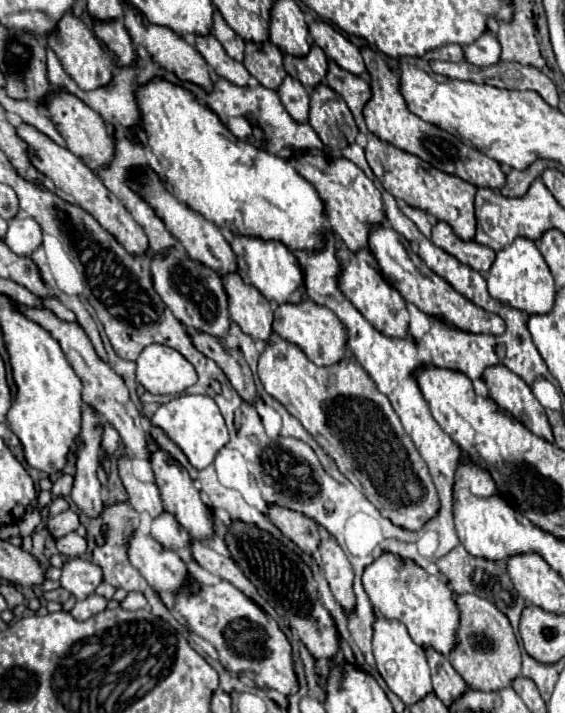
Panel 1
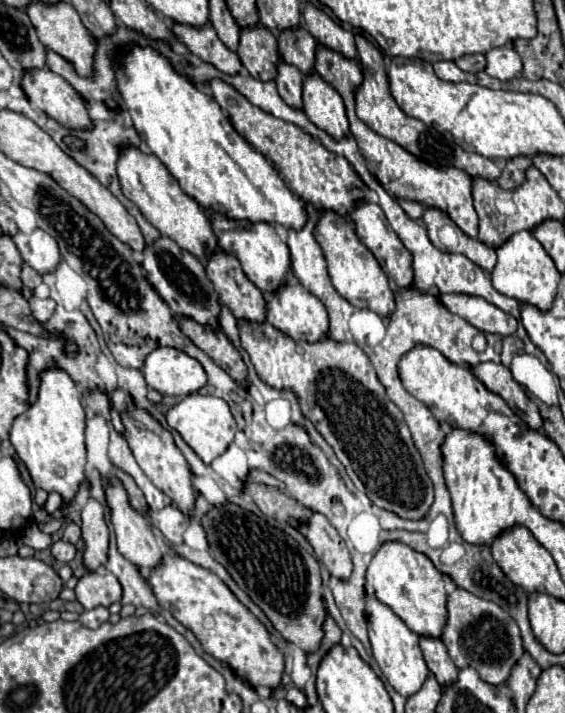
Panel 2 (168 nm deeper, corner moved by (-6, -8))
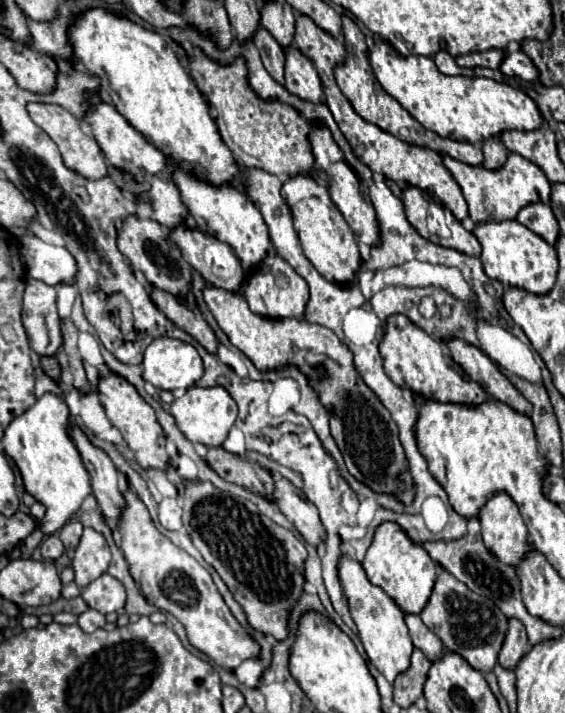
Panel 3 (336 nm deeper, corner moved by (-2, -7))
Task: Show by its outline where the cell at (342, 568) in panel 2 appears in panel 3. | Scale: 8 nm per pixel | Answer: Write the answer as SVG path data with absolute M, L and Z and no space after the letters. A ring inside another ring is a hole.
M286 479L276 481L274 503L294 523L306 543L318 547L326 543L326 527L318 517L318 509Z

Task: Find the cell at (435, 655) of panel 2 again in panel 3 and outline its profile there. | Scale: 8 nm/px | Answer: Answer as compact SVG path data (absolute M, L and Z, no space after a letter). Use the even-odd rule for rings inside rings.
M406 615L406 623L408 623L410 635L412 635L414 647L420 649L430 663L434 663L436 659L442 659L444 645L440 643L440 639L436 639L436 635L432 631L428 631L428 627L424 627L422 619L418 615Z

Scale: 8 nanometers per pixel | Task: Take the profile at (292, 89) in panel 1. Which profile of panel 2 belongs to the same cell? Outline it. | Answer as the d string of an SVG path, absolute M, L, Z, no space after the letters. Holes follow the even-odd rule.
M282 58L278 60L276 64L276 88L278 88L278 94L282 96L282 100L288 104L288 106L294 106L294 108L302 108L302 82L304 82L304 74L284 62Z

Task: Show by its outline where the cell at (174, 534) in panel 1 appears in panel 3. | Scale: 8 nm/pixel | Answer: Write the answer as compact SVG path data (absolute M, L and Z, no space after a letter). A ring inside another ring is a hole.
M162 499L160 507L158 507L158 517L160 517L160 525L164 529L176 531L182 527L182 507L176 499Z

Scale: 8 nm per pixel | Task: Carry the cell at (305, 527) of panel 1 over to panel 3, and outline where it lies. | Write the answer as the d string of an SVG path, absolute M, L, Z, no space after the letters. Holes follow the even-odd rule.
M222 447L208 449L208 463L210 467L226 481L240 485L256 495L270 497L274 489L274 479L270 473L266 473L260 465L250 463L244 457L226 453Z

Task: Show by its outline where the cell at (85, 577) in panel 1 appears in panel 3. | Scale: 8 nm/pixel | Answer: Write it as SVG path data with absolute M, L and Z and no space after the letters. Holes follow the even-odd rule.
M104 573L98 579L94 579L92 583L88 583L80 591L80 597L86 601L88 607L92 607L104 615L112 613L112 611L116 611L118 615L124 613L124 601L126 601L124 585L108 573Z

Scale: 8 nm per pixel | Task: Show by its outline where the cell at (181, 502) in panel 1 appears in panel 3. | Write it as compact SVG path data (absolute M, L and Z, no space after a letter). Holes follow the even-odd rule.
M110 373L108 377L100 379L98 385L98 397L100 403L104 405L106 417L110 419L110 423L122 433L124 441L128 443L128 447L134 451L136 461L140 463L140 467L146 469L158 469L158 471L166 471L170 467L170 455L166 451L166 435L156 419L154 409L138 395L138 391L120 375Z

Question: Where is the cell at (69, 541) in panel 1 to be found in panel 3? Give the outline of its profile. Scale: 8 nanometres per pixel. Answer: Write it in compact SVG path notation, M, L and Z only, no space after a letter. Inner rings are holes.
M58 535L46 537L46 539L42 541L40 549L42 549L42 557L44 557L46 561L54 561L54 559L58 559L58 557L64 553L64 545L62 545L62 541L58 539Z

